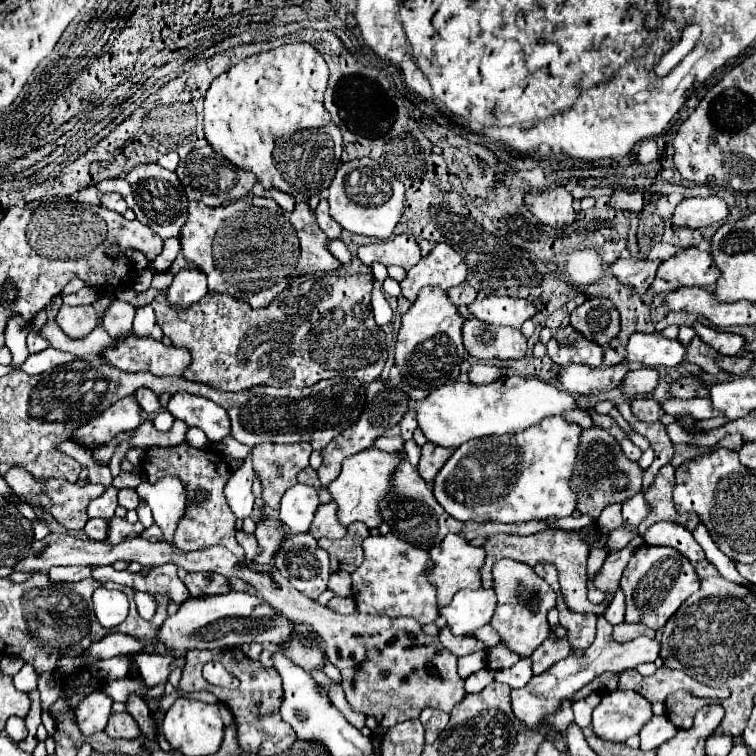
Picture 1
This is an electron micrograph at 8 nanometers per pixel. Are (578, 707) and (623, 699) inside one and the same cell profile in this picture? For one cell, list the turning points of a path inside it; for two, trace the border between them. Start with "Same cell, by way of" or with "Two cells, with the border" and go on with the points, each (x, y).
Two cells, with the border (591, 727), (592, 714), (594, 708), (596, 708), (596, 706), (598, 706), (598, 704), (600, 704), (601, 702), (601, 695)

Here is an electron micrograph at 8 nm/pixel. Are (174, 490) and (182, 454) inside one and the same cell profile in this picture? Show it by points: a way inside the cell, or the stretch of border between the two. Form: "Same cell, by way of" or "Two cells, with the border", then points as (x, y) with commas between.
Two cells, with the border (146, 481), (150, 482), (150, 484), (155, 484), (160, 478), (175, 474), (184, 482), (189, 505), (187, 505), (185, 517), (180, 521), (176, 530)

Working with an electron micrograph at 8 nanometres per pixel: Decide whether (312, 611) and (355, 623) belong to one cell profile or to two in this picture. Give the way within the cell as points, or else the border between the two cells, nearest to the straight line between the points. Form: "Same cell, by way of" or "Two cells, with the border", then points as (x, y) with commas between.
Same cell, by way of (332, 624)

